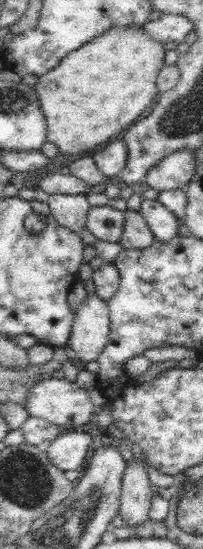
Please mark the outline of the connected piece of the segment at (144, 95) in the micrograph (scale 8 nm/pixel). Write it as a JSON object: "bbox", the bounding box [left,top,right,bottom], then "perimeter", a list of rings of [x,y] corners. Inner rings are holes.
{"bbox":[32,25,166,155],"perimeter":[[[141,25],[112,27],[81,48],[71,51],[54,69],[39,76],[32,88],[46,119],[46,142],[57,145],[62,155],[82,154],[106,143],[112,135],[126,131],[128,126],[138,121],[160,94],[156,88],[156,77],[164,65],[166,50],[163,44],[146,35]]]}

